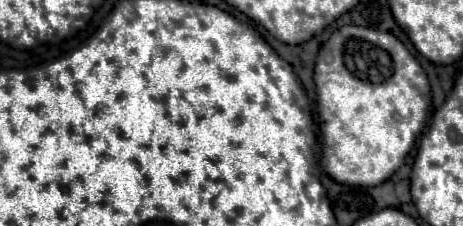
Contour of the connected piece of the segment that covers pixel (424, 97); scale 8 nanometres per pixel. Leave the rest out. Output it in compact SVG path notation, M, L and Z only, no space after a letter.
M342 26L320 48L316 58L314 82L318 92L320 130L324 136L322 168L340 184L378 186L388 180L404 162L426 125L431 104L426 72L410 50L390 32L366 26Z

